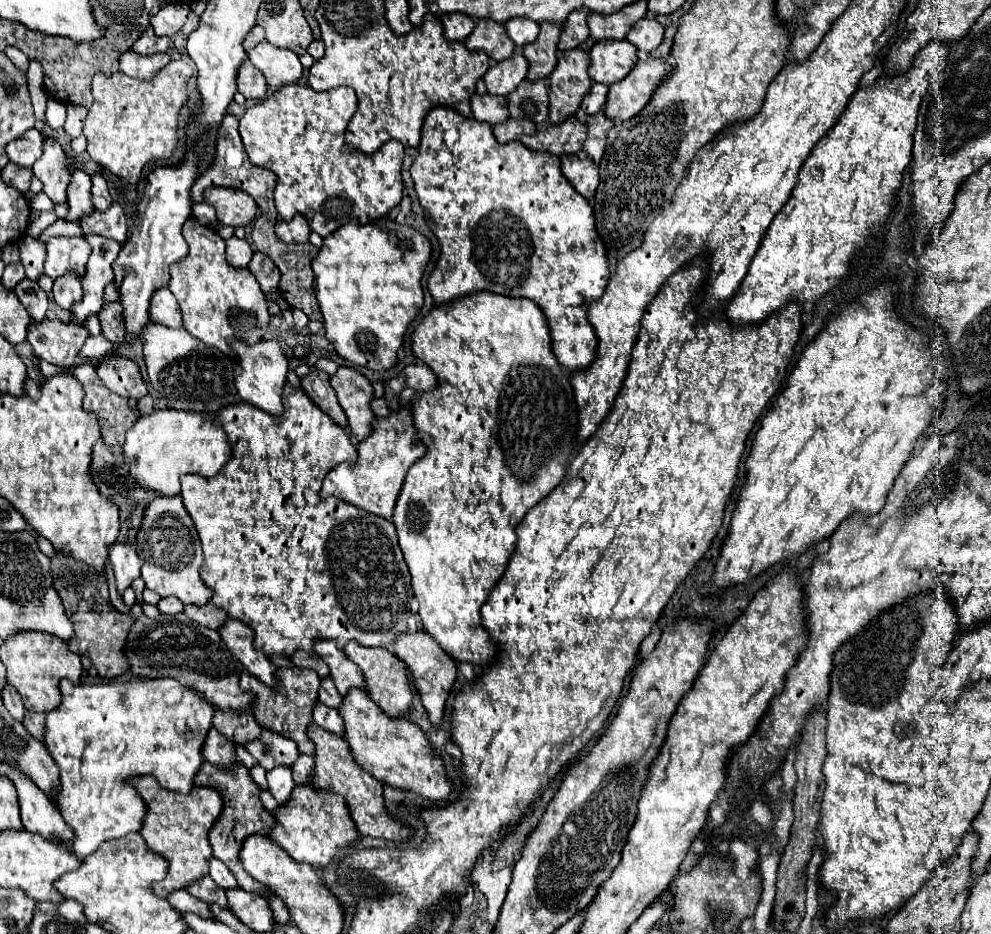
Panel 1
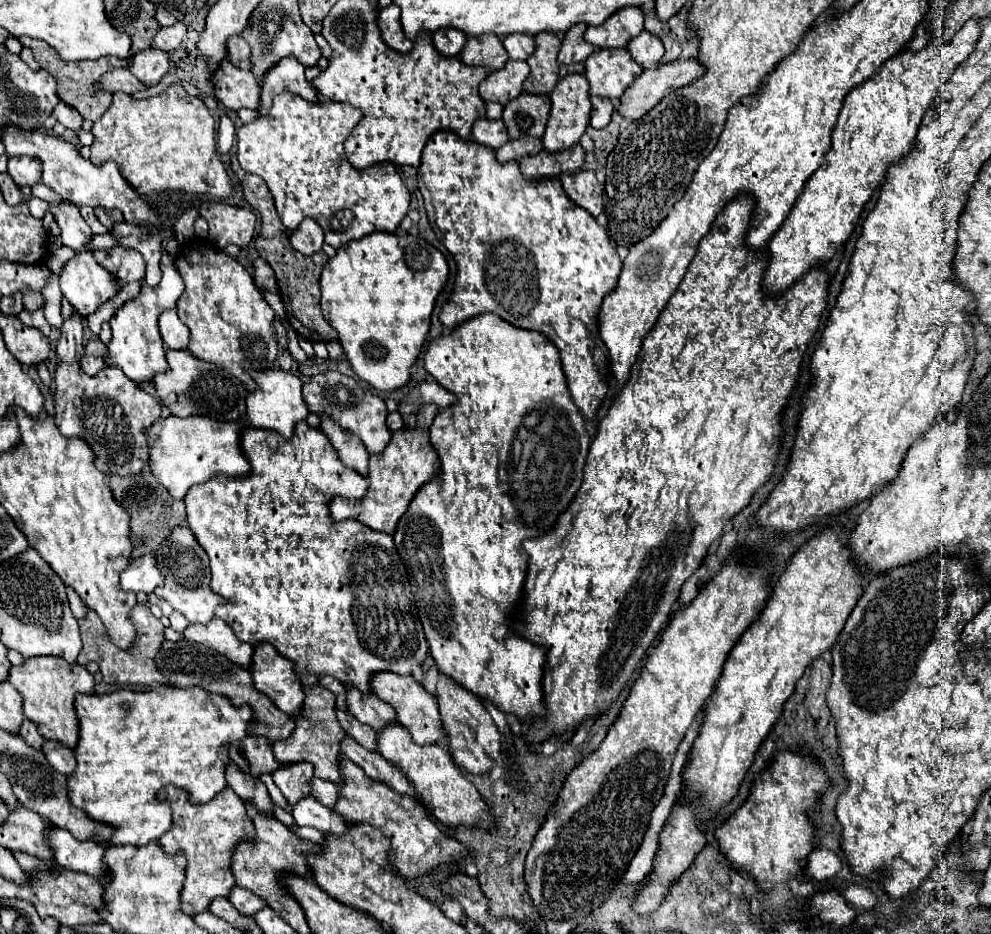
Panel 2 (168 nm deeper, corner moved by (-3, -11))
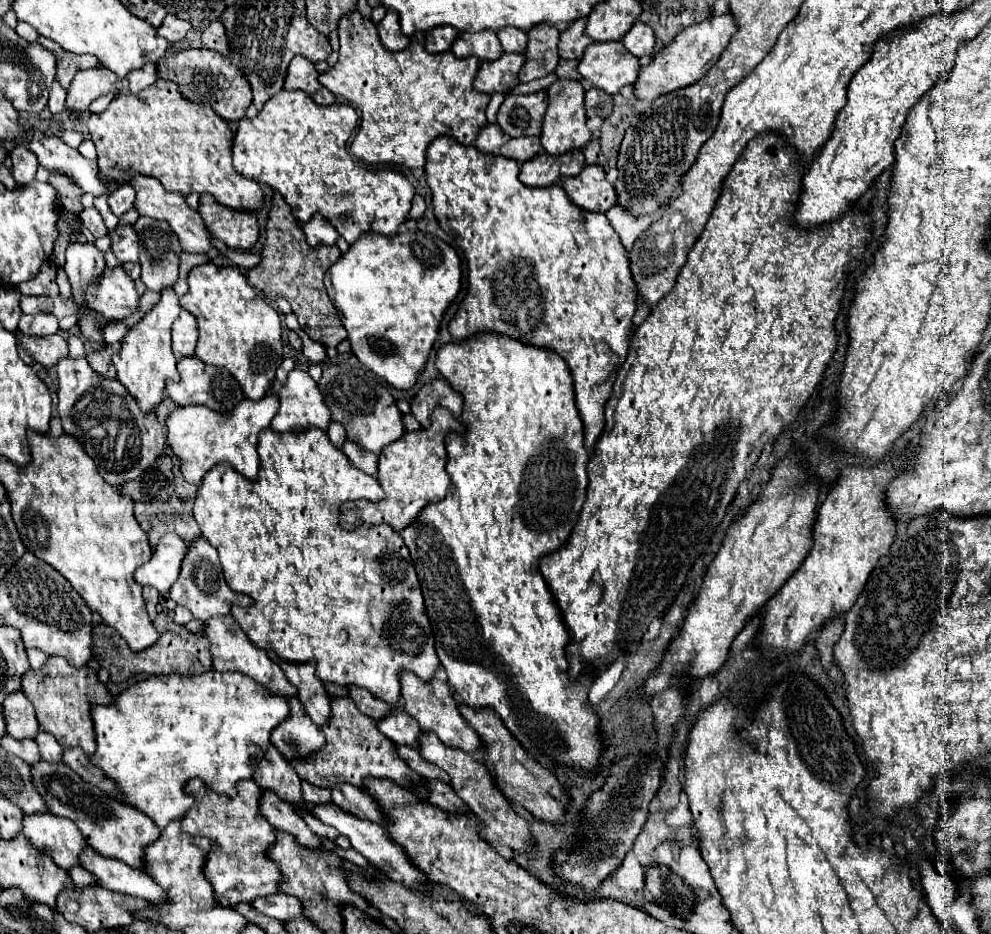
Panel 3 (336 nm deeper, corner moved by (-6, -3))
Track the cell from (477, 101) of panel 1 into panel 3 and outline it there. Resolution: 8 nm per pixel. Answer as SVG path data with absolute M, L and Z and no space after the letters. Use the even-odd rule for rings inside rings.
M489 123L481 129L481 133L475 139L475 147L483 153L497 153L497 149L501 145L505 145L505 141L509 141L511 137L497 125L497 123Z

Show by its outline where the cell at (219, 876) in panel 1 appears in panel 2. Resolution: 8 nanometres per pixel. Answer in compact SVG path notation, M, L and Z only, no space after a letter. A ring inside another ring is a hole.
M234 887L232 893L230 893L230 903L242 913L242 915L256 915L258 911L262 911L264 907L268 907L266 899L264 897L258 897L254 893L250 893L248 889L242 889L242 887Z

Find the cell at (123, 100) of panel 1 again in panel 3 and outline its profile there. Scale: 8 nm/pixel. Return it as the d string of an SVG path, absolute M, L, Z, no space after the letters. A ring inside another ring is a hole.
M157 79L155 81L155 85L151 85L151 87L147 87L147 89L143 89L141 93L137 93L137 95L119 95L119 97L115 97L113 101L111 101L111 105L103 111L103 113L95 113L95 115L91 115L89 117L89 133L91 133L91 141L95 143L95 147L97 147L97 161L99 161L99 169L105 173L105 175L109 175L109 177L121 177L121 173L123 171L135 171L135 173L141 173L141 175L151 175L151 177L155 177L155 179L159 179L161 181L161 185L165 187L165 189L169 189L169 191L175 191L175 193L183 193L183 195L189 195L189 193L193 193L193 191L197 191L197 193L211 193L219 203L223 203L223 205L227 205L227 207L231 207L231 209L247 209L247 211L257 211L257 209L261 209L261 201L263 201L263 193L261 193L261 189L259 189L259 185L255 183L255 181L249 181L249 179L245 179L245 177L241 177L235 169L233 169L233 163L231 163L231 131L229 131L229 125L227 125L227 121L225 119L221 119L213 109L209 109L207 105L201 105L201 103L195 103L195 101L189 101L189 99L185 99L185 97L181 97L181 89L179 89L179 85L173 85L173 81L165 81L165 79Z

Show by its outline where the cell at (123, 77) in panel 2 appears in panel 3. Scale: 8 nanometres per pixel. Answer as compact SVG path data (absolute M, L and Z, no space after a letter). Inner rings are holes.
M93 67L87 71L79 71L71 83L71 89L67 93L67 109L71 111L87 111L91 101L95 101L101 95L113 93L115 89L121 89L125 79L109 73L109 69Z

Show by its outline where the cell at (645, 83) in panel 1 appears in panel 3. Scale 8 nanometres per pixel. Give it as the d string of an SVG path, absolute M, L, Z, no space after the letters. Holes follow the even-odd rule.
M725 13L721 17L705 19L703 23L683 29L671 45L667 45L661 53L657 53L653 57L653 61L647 67L641 69L637 81L633 83L635 97L643 99L643 101L655 101L659 95L693 85L697 79L701 79L719 61L721 53L725 51L733 31L737 29L733 23L735 23L733 17L729 13Z

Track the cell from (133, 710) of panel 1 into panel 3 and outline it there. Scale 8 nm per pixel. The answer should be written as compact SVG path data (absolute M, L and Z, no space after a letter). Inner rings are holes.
M205 671L201 675L157 675L137 681L109 705L91 705L97 749L89 755L89 761L117 785L121 803L137 807L163 831L169 821L181 819L191 807L193 797L183 793L183 785L193 777L199 777L205 787L215 793L233 797L235 783L253 777L253 769L249 767L251 759L259 759L269 747L271 729L277 727L287 713L289 705L283 697L269 693L263 685L243 673Z

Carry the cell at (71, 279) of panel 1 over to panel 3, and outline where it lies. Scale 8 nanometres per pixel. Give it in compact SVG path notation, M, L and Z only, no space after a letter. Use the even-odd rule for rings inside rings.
M63 357L57 365L59 379L59 417L65 433L73 435L87 455L97 463L99 473L113 487L137 479L161 453L165 453L165 433L157 421L155 411L141 413L133 395L121 385L121 381L107 381L91 369L85 357ZM121 429L121 445L117 435Z

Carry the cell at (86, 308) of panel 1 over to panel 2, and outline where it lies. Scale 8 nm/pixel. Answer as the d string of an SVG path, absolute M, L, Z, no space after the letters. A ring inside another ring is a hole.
M114 247L106 251L96 251L94 259L104 269L110 269L110 273L114 273L122 285L144 279L144 259L136 249Z

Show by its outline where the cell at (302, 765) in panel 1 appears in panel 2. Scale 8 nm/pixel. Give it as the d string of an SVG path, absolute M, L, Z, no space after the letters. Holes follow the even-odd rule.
M312 777L312 787L314 787L314 797L322 805L334 809L334 803L338 801L338 785L328 783L328 781L322 781L318 777Z

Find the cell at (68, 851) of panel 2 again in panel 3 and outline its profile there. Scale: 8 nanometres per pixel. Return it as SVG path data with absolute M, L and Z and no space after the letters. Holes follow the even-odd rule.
M85 847L83 853L79 853L79 863L97 879L99 885L111 891L121 891L133 897L143 897L151 903L163 903L167 899L165 891L149 875L113 857L103 857L91 847Z

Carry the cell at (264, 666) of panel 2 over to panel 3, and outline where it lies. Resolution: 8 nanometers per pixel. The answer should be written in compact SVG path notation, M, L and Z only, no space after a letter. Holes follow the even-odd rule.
M273 655L275 661L281 665L285 671L287 681L297 687L297 699L303 703L305 713L313 719L315 725L325 725L329 719L329 695L315 675L315 665L313 663L289 663L281 661L281 657Z

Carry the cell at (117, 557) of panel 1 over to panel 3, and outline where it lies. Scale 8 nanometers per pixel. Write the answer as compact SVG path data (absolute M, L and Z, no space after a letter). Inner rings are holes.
M167 533L159 539L157 547L153 549L151 559L137 567L135 581L139 585L151 585L159 593L165 593L179 575L179 567L183 561L183 555L187 553L189 543L177 537L175 533Z

